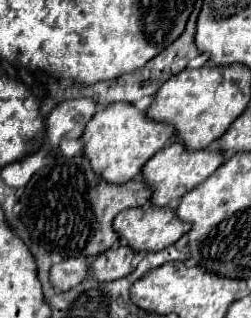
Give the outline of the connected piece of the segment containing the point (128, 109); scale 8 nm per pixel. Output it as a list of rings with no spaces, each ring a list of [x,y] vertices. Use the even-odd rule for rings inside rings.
[[[112,103],[96,111],[84,129],[84,155],[90,159],[92,169],[108,183],[128,183],[140,175],[142,165],[158,153],[174,137],[174,127],[146,117],[146,111],[136,109],[132,103]]]

